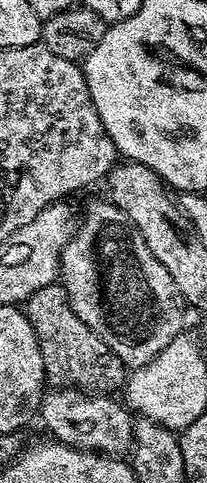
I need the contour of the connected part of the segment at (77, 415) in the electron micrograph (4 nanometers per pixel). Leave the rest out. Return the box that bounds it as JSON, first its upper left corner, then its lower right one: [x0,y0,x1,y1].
[38,388,133,456]

